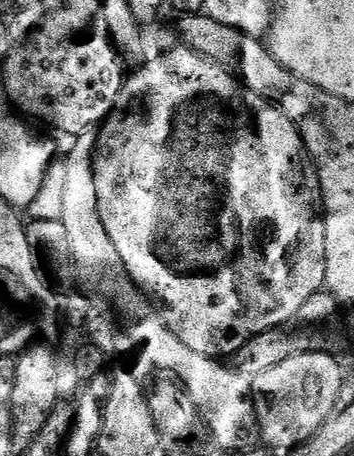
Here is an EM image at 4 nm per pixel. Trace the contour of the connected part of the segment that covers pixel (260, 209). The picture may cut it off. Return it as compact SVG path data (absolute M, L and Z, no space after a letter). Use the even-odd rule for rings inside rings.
M178 44L175 50L167 48L153 56L147 57L135 69L139 70L123 81L114 111L97 131L94 147L96 204L104 232L112 236L112 244L116 244L116 252L120 252L127 274L139 290L161 307L170 330L194 352L222 360L225 354L237 355L238 349L260 336L260 332L285 326L289 318L300 312L304 300L326 286L326 216L322 208L322 185L296 124L281 106L250 90L221 62L214 62L185 44Z

